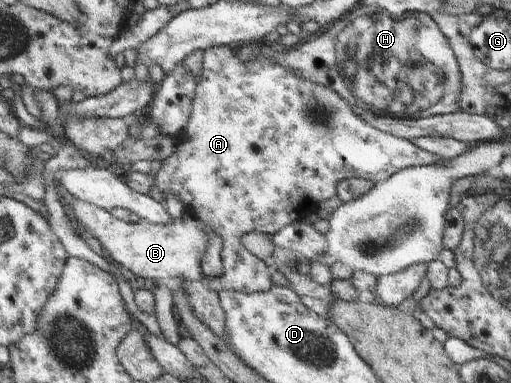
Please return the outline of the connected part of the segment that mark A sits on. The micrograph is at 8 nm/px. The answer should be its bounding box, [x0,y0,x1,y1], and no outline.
[154,42,441,293]

